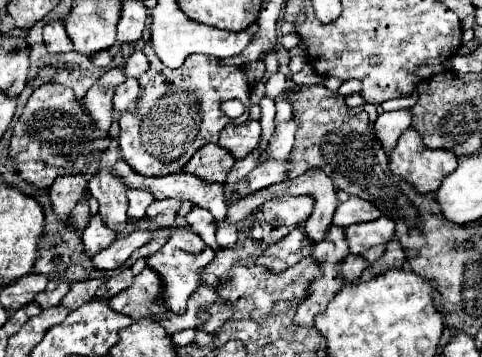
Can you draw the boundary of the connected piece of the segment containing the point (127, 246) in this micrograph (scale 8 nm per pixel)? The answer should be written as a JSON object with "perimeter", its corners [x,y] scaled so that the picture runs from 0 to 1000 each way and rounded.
{"perimeter":[[[280,644],[276,655],[243,661],[243,672],[226,695],[210,700],[205,711],[197,711],[189,723],[193,751],[197,756],[239,756],[239,751],[251,751],[259,739],[259,728],[284,695],[305,683],[309,672],[313,672],[313,650],[305,650],[305,644]]]}

